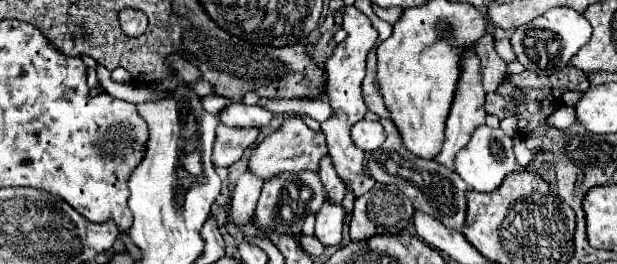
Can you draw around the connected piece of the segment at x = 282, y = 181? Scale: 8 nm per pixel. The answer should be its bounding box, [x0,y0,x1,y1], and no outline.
[254,173,324,235]

